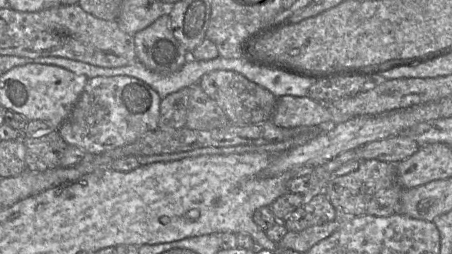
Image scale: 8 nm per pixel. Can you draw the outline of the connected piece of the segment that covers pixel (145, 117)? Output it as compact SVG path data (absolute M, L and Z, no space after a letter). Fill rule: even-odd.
M123 75L88 78L69 116L57 128L63 140L86 154L101 154L135 142L147 132L158 128L160 101L158 93L143 81Z

